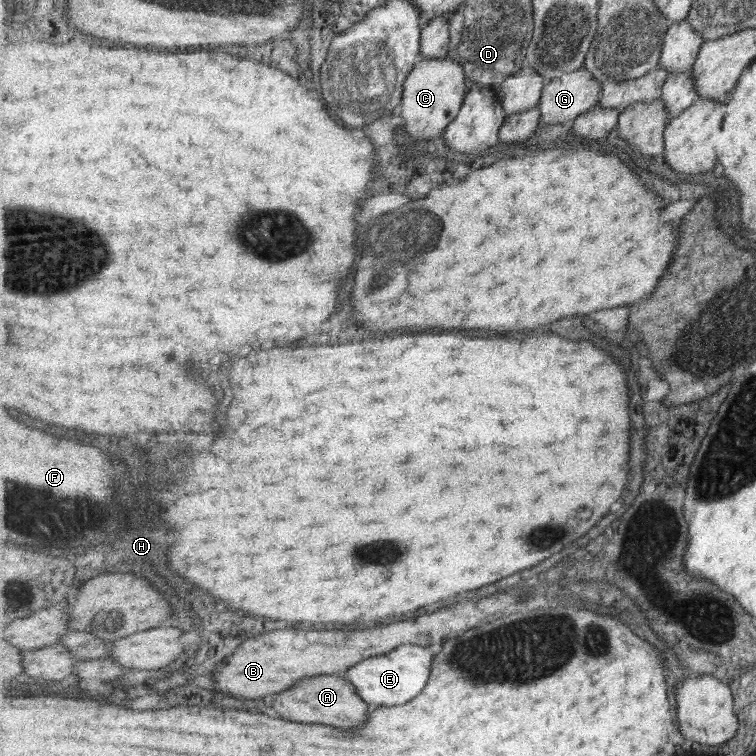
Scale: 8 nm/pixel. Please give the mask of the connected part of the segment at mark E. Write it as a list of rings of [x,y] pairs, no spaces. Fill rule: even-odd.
[[[398,644],[391,652],[381,658],[369,658],[345,672],[347,679],[355,684],[359,695],[372,708],[377,706],[399,706],[415,699],[427,686],[433,672],[435,654],[427,646],[415,644]]]

